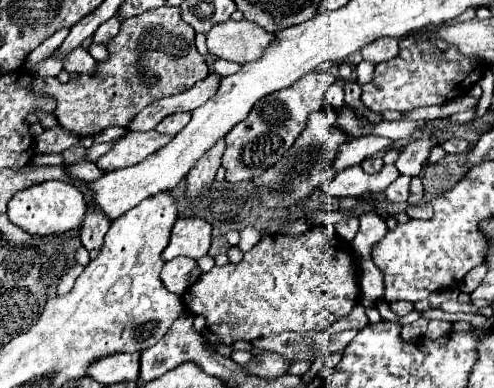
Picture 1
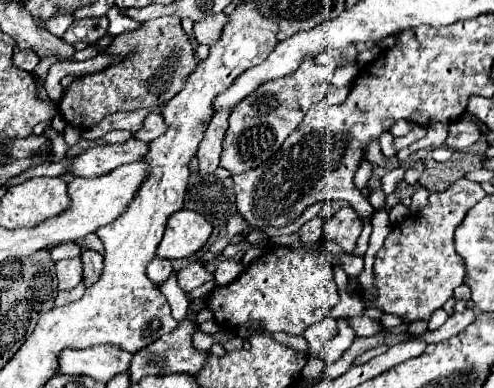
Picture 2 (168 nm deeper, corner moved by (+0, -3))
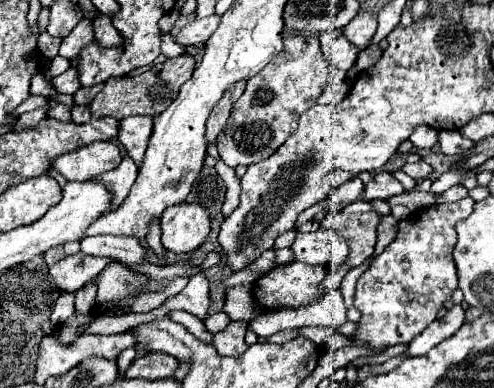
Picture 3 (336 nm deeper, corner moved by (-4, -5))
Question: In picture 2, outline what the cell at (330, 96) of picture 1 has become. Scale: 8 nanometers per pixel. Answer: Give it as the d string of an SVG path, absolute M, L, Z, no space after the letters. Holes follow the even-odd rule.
M341 66L341 68L335 70L335 76L333 76L331 84L333 84L333 86L347 86L357 72L359 72L357 66Z

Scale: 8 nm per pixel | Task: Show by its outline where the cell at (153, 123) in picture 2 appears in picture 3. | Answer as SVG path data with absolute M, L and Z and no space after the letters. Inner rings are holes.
M129 116L125 120L119 120L117 140L125 146L127 154L135 160L138 168L143 164L143 152L151 136L151 126L153 126L151 116Z

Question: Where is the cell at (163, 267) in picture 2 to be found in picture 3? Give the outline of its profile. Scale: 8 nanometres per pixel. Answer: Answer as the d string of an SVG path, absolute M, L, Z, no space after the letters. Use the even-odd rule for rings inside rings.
M93 236L81 240L81 252L91 256L111 256L127 264L137 264L145 260L143 246L131 236Z

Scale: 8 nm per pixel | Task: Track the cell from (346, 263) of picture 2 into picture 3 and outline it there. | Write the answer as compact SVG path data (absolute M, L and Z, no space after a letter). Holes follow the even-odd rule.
M319 228L317 232L309 234L299 232L291 250L295 252L297 262L323 266L343 264L349 254L347 242L333 228Z

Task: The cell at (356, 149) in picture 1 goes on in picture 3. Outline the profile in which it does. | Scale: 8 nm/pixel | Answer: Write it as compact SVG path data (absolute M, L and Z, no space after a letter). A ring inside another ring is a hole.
M417 126L409 140L417 150L427 150L437 144L437 130L431 126Z

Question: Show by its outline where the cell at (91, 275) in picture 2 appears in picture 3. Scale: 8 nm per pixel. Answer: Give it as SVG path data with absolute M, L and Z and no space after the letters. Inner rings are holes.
M85 284L79 292L75 292L75 312L91 312L97 298L97 286Z

